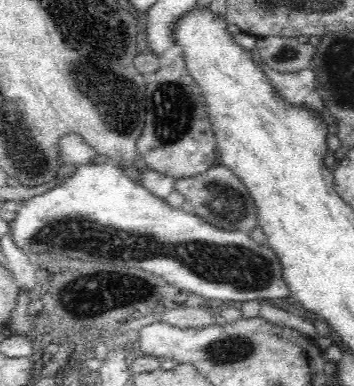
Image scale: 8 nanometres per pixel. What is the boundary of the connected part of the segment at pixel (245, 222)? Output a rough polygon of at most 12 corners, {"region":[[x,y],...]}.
{"region":[[217,164],[176,180],[193,214],[245,234],[258,226],[243,181]]}

